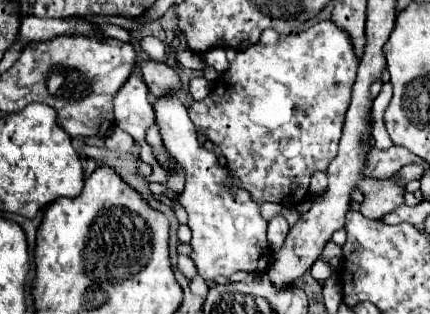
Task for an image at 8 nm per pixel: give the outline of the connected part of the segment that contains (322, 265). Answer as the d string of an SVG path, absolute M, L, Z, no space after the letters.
M319 257L319 259L313 263L313 267L311 267L311 275L313 275L317 281L325 281L327 277L331 277L333 271L335 271L335 269L333 269L323 257Z

